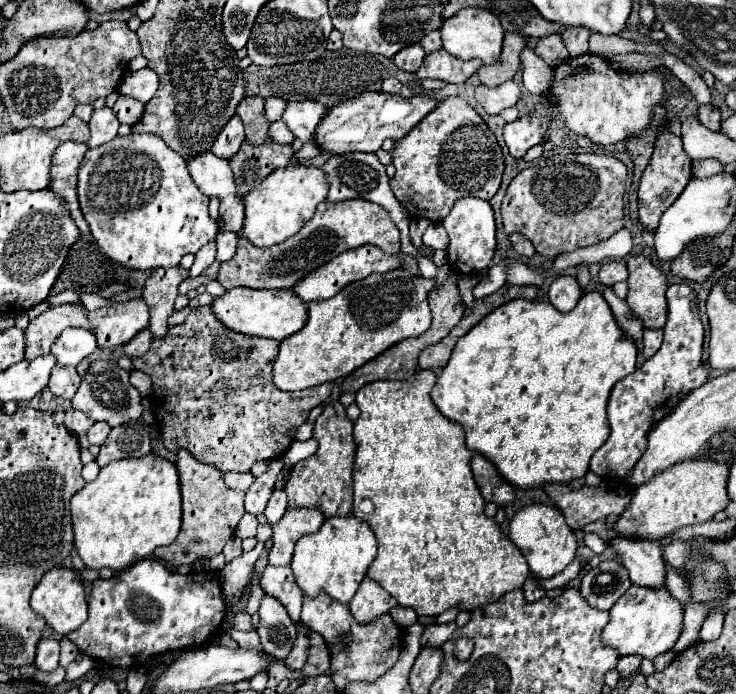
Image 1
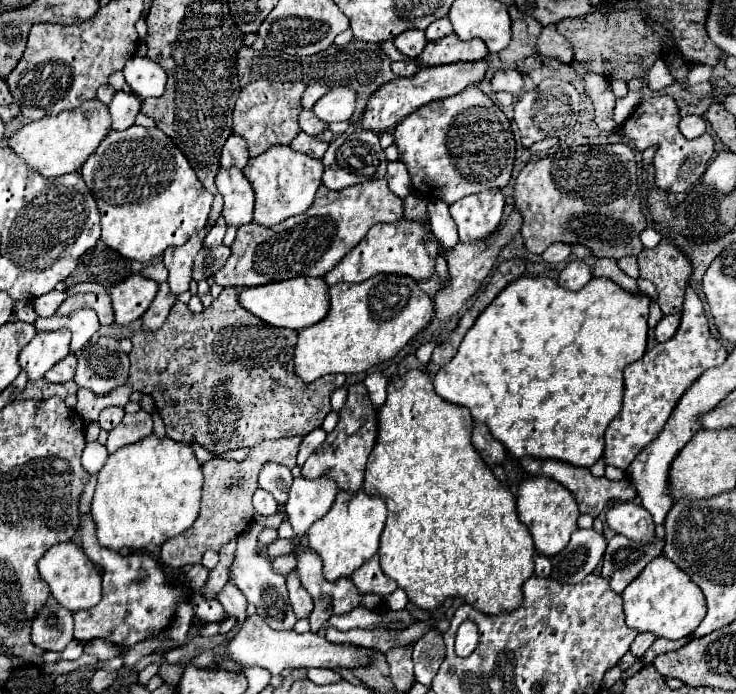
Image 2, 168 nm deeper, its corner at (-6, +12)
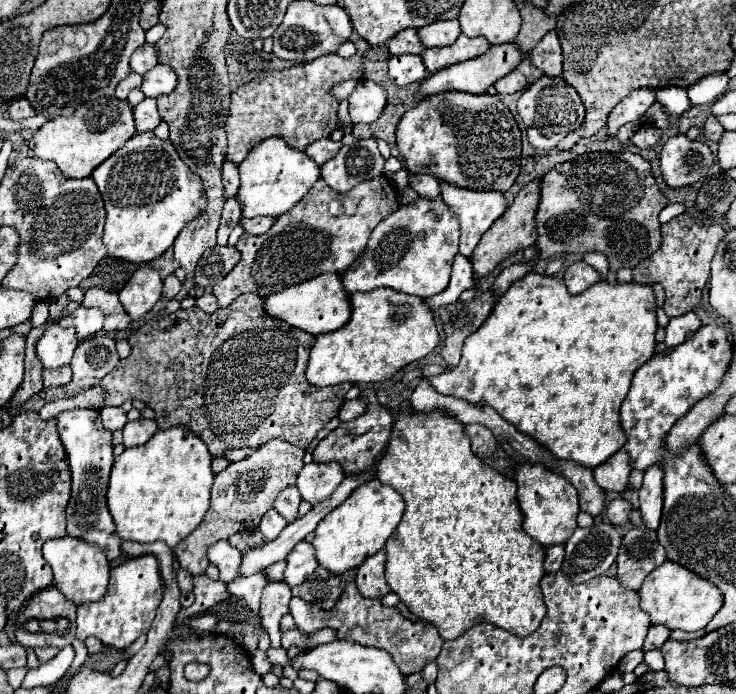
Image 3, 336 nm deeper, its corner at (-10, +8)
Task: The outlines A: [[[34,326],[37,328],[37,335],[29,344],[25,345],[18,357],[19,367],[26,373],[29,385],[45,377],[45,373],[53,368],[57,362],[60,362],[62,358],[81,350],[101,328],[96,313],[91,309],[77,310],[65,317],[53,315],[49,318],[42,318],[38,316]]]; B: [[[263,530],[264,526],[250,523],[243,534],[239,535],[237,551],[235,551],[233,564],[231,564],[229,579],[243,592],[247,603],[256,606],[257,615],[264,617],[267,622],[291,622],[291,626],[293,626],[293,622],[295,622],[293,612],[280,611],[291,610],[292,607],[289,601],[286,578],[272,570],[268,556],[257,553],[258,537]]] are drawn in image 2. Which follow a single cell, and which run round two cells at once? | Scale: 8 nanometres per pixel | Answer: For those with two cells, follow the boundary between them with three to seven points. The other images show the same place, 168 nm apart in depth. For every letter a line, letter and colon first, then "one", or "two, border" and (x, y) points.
A: two, border (37, 331), (67, 329), (71, 334), (69, 340), (70, 352)
B: one

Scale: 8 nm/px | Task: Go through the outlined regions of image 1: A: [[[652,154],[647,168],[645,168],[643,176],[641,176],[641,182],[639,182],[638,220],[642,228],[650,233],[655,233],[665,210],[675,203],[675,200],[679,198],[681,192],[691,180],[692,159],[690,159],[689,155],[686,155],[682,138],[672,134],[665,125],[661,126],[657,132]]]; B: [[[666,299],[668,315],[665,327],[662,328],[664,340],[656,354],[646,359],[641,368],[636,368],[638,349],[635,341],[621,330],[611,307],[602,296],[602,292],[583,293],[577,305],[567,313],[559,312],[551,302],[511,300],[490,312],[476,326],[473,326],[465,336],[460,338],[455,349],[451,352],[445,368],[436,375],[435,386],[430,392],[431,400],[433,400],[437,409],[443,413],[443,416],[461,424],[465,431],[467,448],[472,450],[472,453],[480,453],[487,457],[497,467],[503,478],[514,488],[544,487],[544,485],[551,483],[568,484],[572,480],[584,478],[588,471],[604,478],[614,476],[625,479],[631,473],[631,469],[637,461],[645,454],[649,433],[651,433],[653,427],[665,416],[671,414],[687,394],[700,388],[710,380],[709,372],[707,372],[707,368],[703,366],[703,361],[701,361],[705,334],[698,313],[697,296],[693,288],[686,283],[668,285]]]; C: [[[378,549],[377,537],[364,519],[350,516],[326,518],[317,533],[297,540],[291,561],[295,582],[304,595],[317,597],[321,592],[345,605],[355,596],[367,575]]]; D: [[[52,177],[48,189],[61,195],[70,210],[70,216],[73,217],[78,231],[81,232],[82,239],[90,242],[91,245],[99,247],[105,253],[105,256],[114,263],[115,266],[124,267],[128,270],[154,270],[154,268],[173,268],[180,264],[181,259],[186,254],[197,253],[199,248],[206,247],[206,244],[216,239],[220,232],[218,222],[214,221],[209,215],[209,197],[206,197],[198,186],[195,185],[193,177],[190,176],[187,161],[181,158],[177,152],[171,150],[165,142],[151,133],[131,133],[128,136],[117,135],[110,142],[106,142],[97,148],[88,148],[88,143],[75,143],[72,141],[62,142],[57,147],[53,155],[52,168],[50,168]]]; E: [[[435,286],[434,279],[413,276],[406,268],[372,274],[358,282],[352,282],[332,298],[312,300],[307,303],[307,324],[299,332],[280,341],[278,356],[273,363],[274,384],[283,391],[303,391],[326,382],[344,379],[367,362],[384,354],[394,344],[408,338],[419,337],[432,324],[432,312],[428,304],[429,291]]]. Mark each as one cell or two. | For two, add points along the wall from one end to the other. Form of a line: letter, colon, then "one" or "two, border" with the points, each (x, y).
A: one
B: two, border (636, 369), (619, 379), (611, 388), (606, 407), (610, 432), (590, 457), (589, 470)
C: one
D: two, border (88, 148), (84, 152), (78, 167), (75, 189), (80, 211), (95, 245)
E: one

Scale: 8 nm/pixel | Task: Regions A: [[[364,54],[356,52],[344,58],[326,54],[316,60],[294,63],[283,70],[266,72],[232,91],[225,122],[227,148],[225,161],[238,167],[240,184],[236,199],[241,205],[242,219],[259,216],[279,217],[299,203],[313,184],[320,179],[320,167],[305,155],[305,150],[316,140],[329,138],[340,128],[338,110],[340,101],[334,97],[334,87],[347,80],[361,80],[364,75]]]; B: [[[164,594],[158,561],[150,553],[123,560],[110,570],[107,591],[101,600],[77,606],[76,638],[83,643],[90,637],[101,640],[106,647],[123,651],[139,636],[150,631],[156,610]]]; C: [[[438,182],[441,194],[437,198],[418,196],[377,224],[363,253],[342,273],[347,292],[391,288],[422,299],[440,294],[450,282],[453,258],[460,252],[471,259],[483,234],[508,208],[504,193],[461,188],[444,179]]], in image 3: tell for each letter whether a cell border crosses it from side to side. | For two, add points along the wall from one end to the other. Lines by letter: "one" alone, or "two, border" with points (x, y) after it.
A: two, border (303, 151), (292, 147), (278, 135), (270, 135), (257, 143), (238, 166)
B: one
C: two, border (440, 195), (459, 223), (458, 251)

